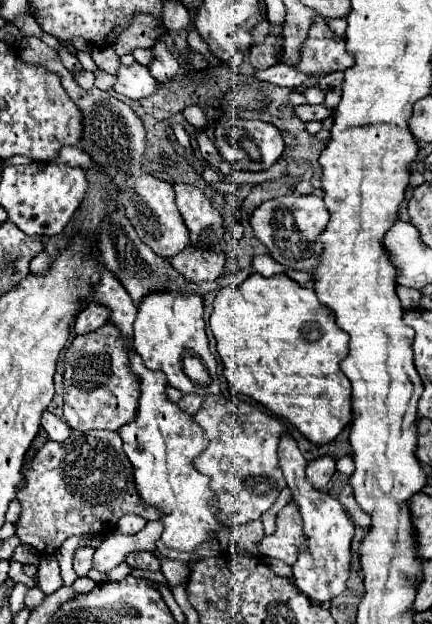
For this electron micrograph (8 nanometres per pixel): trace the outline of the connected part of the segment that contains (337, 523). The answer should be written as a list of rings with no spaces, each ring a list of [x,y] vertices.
[[[289,433],[281,436],[278,448],[279,461],[285,480],[291,487],[299,513],[303,517],[303,533],[307,535],[307,549],[299,553],[297,563],[293,565],[295,585],[313,601],[331,601],[345,589],[351,563],[351,539],[353,539],[353,521],[347,517],[343,505],[333,499],[327,491],[316,490],[305,479],[307,461],[303,457],[297,442]]]

